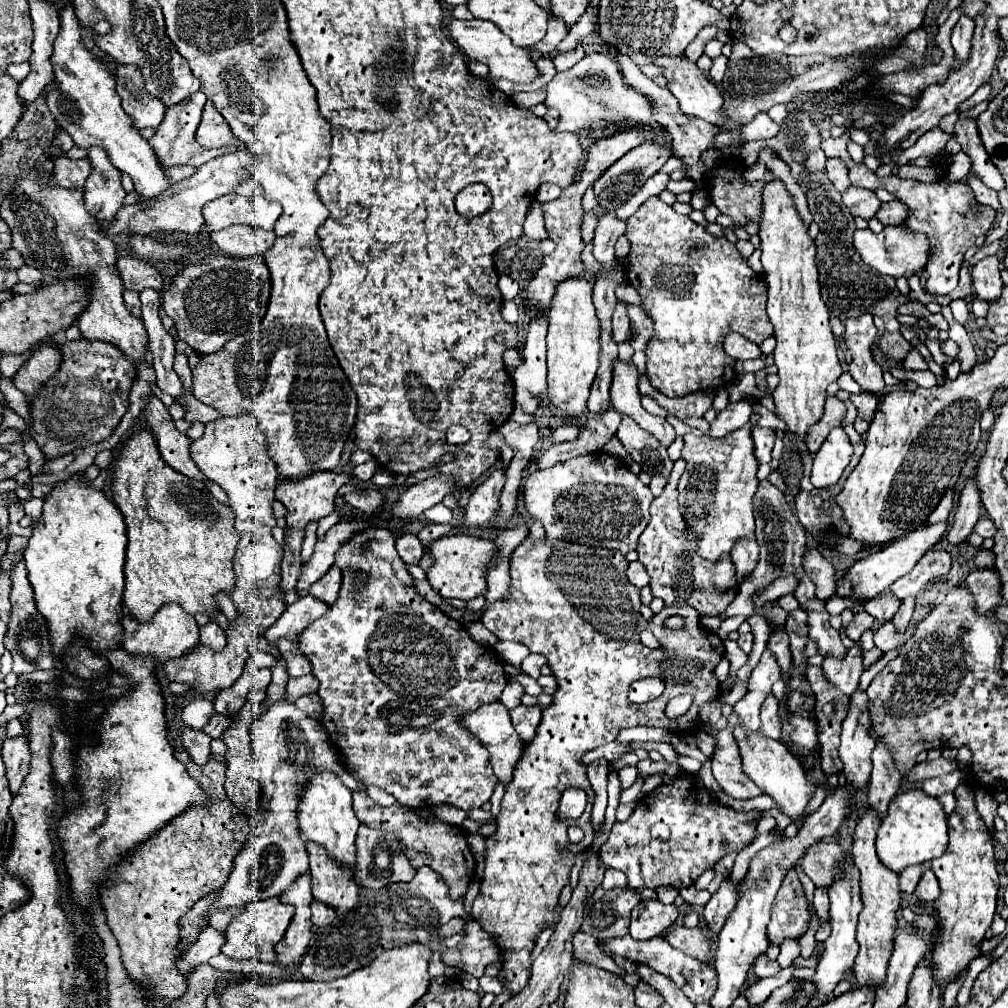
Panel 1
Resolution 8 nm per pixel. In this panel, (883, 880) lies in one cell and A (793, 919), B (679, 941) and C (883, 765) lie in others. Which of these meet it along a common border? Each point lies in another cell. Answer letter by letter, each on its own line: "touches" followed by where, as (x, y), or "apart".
A: apart
B: apart
C: touches (875, 811)

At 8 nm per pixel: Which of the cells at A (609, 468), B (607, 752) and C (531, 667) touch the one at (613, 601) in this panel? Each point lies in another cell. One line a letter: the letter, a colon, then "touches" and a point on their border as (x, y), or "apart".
A: touches (585, 544)
B: touches (592, 749)
C: touches (540, 654)

